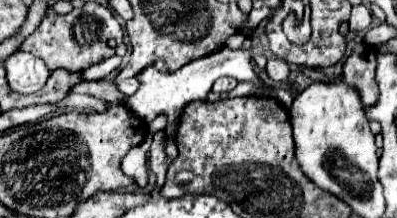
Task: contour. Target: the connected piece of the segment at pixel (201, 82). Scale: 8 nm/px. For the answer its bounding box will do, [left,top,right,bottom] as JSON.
[125,47,261,137]

